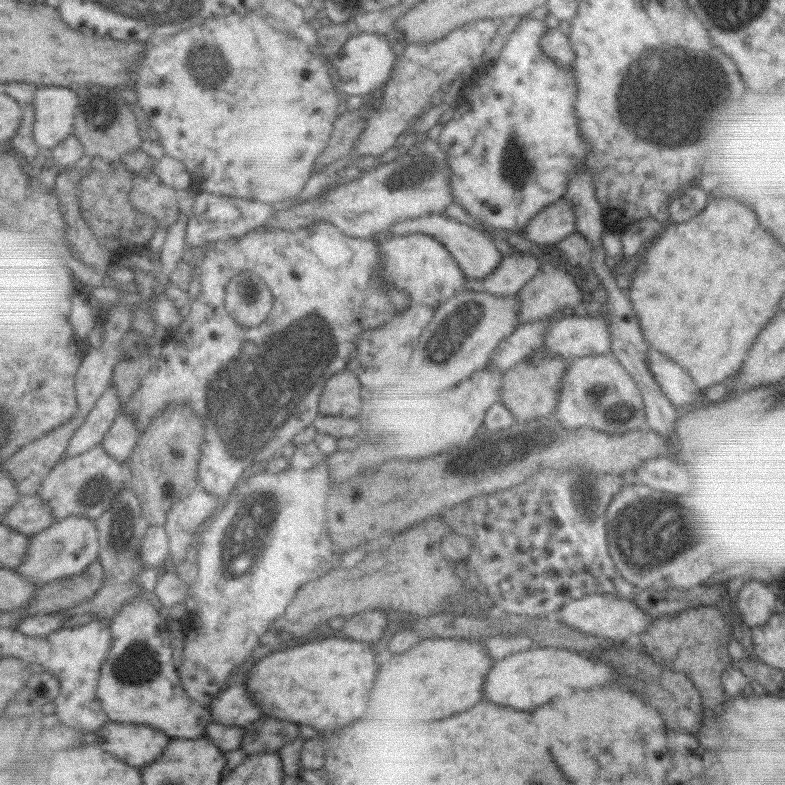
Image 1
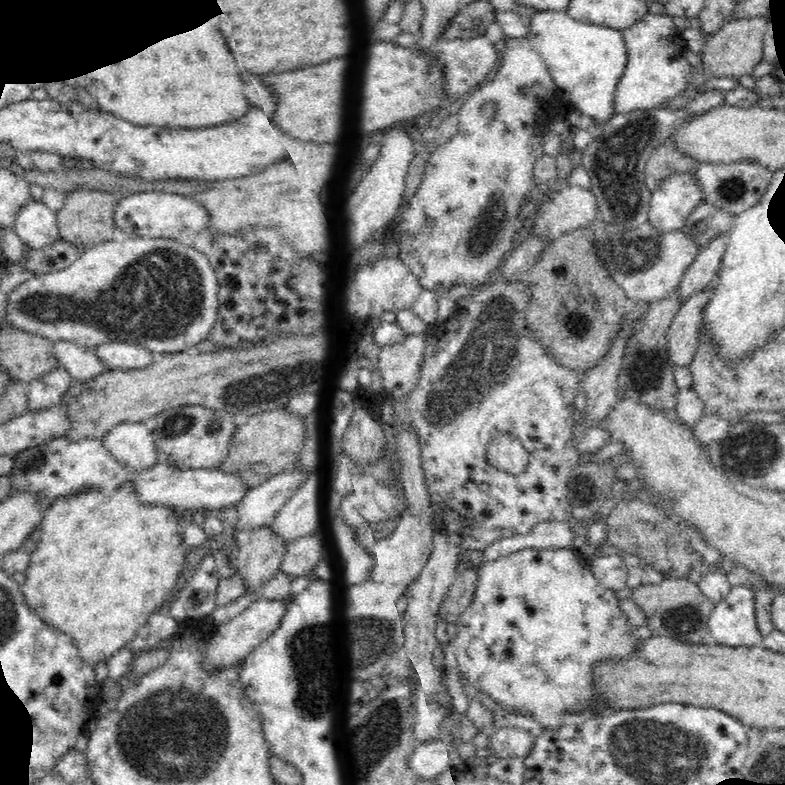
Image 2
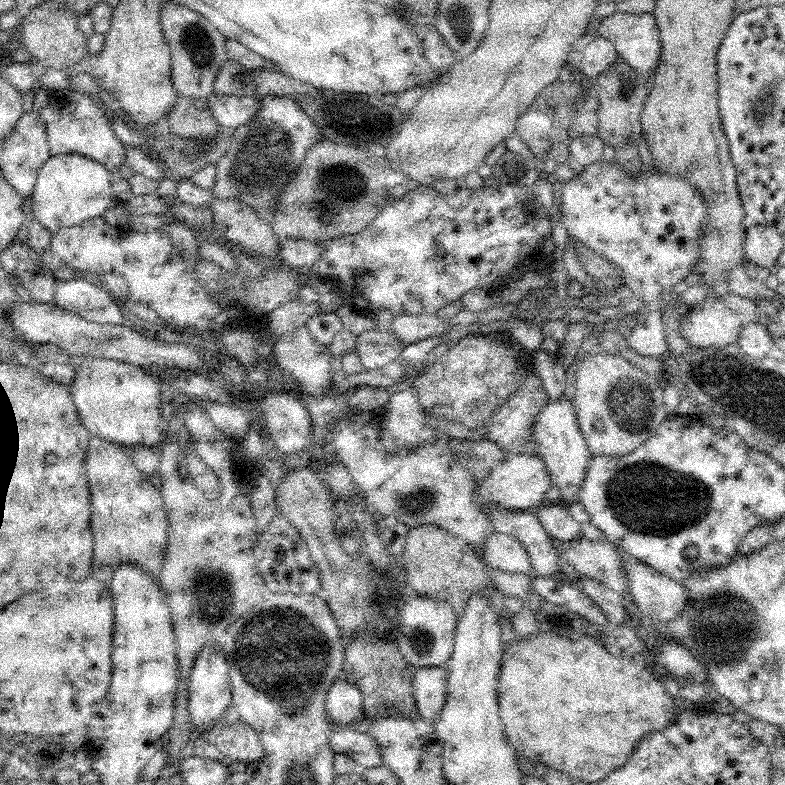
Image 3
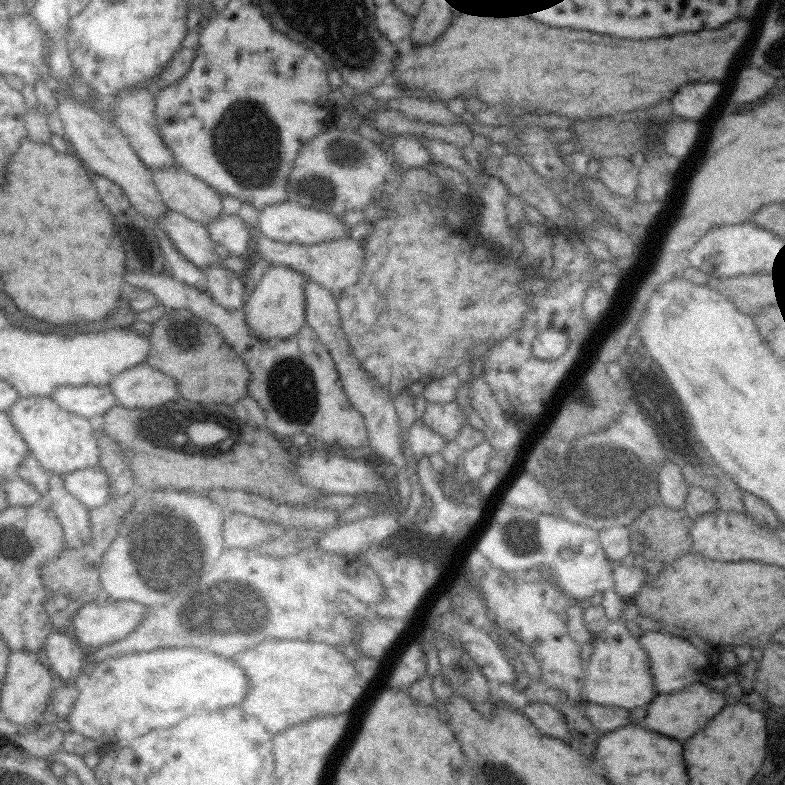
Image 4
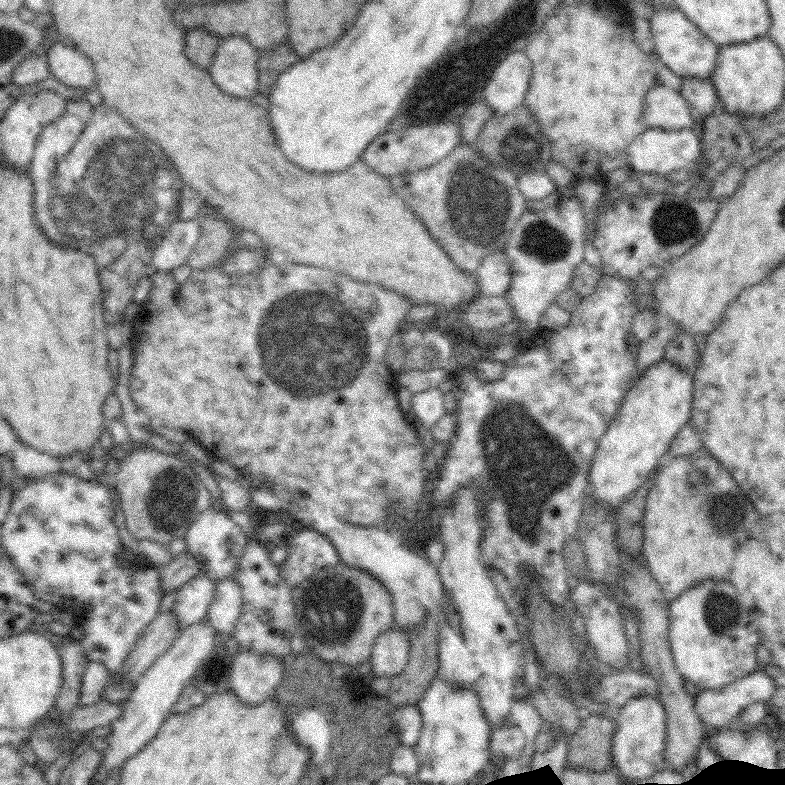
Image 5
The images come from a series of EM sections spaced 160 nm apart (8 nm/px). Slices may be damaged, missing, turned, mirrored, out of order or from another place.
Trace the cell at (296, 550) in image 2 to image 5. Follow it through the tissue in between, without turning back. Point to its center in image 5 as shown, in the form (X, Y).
(193, 600)

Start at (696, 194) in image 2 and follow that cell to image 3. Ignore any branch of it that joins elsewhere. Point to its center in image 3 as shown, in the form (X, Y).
(231, 112)

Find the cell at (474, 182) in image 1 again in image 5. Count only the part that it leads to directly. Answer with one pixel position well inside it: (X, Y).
(63, 533)

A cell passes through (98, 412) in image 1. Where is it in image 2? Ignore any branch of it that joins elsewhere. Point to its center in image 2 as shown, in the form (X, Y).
(702, 271)

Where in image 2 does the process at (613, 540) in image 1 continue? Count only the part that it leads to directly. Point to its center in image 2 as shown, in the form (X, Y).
(157, 292)

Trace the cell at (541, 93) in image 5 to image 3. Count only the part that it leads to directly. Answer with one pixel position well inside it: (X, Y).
(135, 65)

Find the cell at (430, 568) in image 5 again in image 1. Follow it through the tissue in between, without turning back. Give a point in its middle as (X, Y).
(474, 250)

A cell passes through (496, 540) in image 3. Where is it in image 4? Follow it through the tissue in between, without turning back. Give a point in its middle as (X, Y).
(226, 290)

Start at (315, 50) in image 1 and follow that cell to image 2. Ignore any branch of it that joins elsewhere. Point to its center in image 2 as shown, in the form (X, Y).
(511, 742)

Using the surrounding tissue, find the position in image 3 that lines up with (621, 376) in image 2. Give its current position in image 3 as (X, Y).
(386, 142)

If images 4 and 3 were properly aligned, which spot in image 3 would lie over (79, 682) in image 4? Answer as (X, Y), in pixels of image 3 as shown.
(157, 753)

